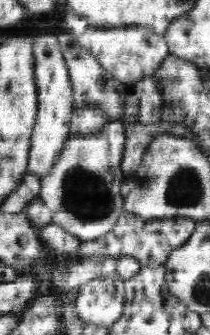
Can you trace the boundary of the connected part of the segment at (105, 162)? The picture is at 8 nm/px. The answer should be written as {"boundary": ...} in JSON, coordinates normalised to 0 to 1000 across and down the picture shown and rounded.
{"boundary":[[[557,355],[438,409],[338,403],[243,513],[190,531],[176,591],[252,633],[248,663],[390,719],[462,716],[538,687],[590,630],[590,591],[567,570],[595,534],[571,499],[595,442],[590,382],[586,355]]]}

